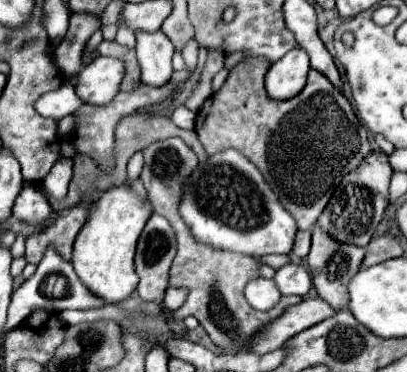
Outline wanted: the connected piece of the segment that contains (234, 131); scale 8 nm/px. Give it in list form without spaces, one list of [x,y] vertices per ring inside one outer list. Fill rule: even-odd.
[[[249,59],[249,63],[239,63],[233,67],[223,91],[215,93],[205,101],[197,115],[195,131],[199,133],[199,141],[207,155],[213,155],[223,149],[237,149],[241,151],[249,161],[253,161],[271,187],[275,187],[283,207],[295,217],[299,229],[311,229],[325,209],[327,201],[331,199],[335,187],[341,183],[341,179],[353,171],[365,155],[369,155],[373,149],[367,139],[367,129],[359,125],[359,119],[355,111],[351,109],[349,101],[321,75],[319,71],[309,71],[309,83],[305,89],[287,101],[271,99],[265,91],[263,79],[271,63],[265,59]]]

